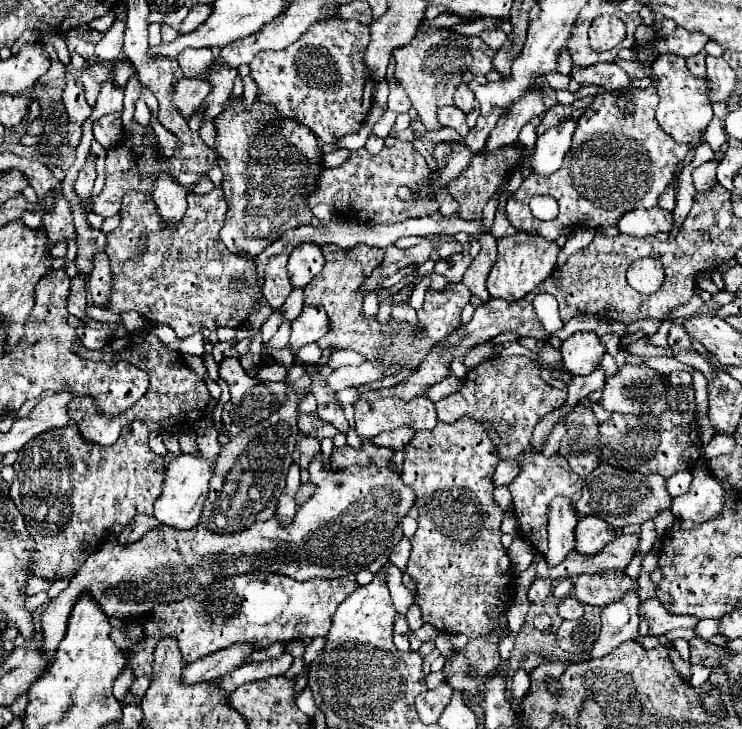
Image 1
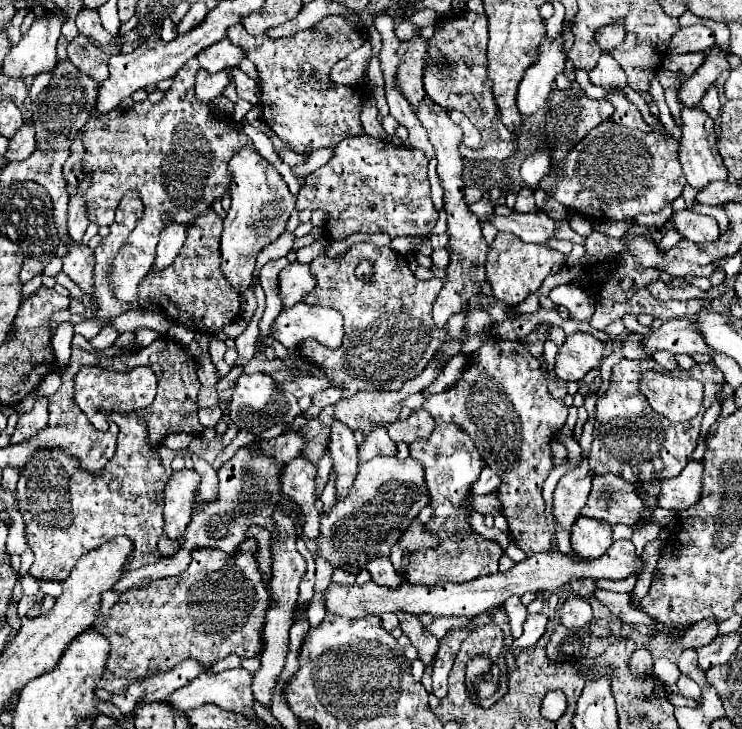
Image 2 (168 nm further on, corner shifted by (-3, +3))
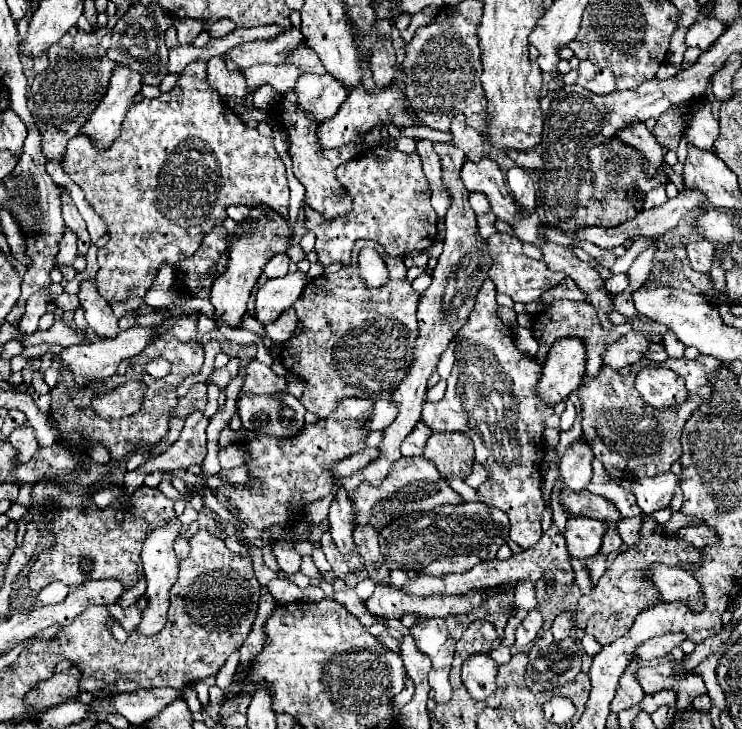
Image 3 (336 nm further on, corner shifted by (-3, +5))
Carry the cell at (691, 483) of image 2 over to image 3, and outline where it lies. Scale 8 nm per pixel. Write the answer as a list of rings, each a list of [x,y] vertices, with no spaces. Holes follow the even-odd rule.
[[[667,472],[661,476],[641,478],[641,480],[633,482],[633,494],[637,498],[639,508],[645,514],[651,514],[651,512],[657,512],[657,510],[669,506],[679,484],[681,484],[681,478],[675,476],[673,472]]]

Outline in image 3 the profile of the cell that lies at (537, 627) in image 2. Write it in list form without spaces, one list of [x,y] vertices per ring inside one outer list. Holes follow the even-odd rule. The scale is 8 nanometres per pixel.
[[[531,610],[525,616],[523,624],[517,628],[515,636],[517,636],[517,640],[535,640],[537,634],[539,634],[539,630],[541,630],[541,626],[543,626],[543,618],[541,618],[539,610]]]

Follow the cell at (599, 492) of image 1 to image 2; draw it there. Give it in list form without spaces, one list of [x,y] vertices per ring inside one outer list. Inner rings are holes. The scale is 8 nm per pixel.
[[[603,474],[593,478],[593,490],[583,508],[583,516],[605,520],[611,526],[633,526],[643,506],[643,500],[633,492],[633,484],[615,474]]]

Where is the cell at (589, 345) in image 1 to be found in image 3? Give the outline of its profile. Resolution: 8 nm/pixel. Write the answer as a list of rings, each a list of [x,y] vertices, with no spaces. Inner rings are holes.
[[[577,338],[557,340],[547,354],[537,394],[549,406],[565,400],[579,388],[585,376],[585,342]]]

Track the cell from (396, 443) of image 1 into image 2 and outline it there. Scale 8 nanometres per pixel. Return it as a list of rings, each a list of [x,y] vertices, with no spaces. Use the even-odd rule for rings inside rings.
[[[375,430],[369,438],[365,438],[365,442],[359,446],[359,462],[367,462],[375,456],[395,456],[397,454],[397,446],[395,442],[387,436],[387,430]]]

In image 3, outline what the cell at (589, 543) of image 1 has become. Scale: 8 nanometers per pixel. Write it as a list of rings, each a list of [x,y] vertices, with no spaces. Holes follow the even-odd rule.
[[[569,516],[565,540],[567,540],[567,552],[571,558],[587,560],[589,556],[595,556],[601,548],[601,536],[605,534],[605,524],[601,520],[585,520],[585,516]]]

